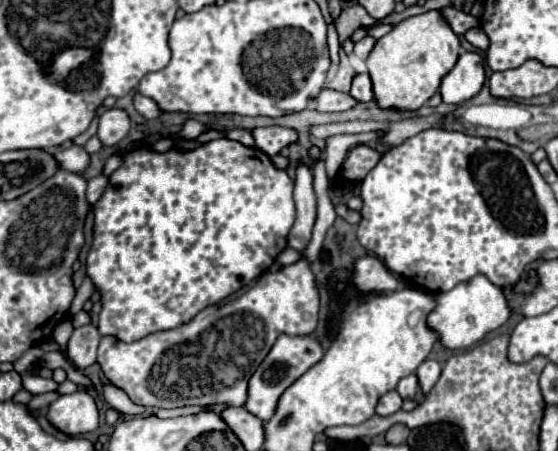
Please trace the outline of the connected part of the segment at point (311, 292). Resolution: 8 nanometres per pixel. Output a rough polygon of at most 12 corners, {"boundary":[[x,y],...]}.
{"boundary":[[308,261],[140,341],[102,337],[144,407],[234,405],[318,325]]}

